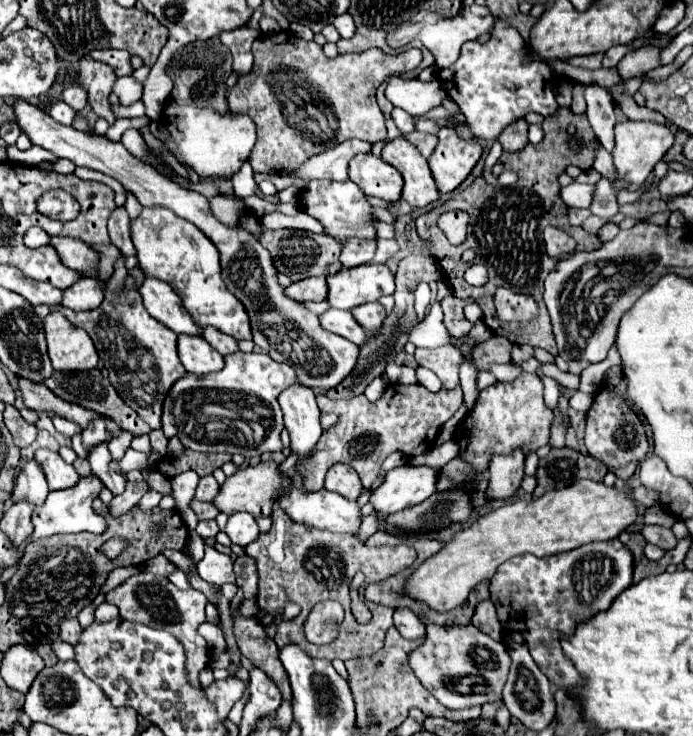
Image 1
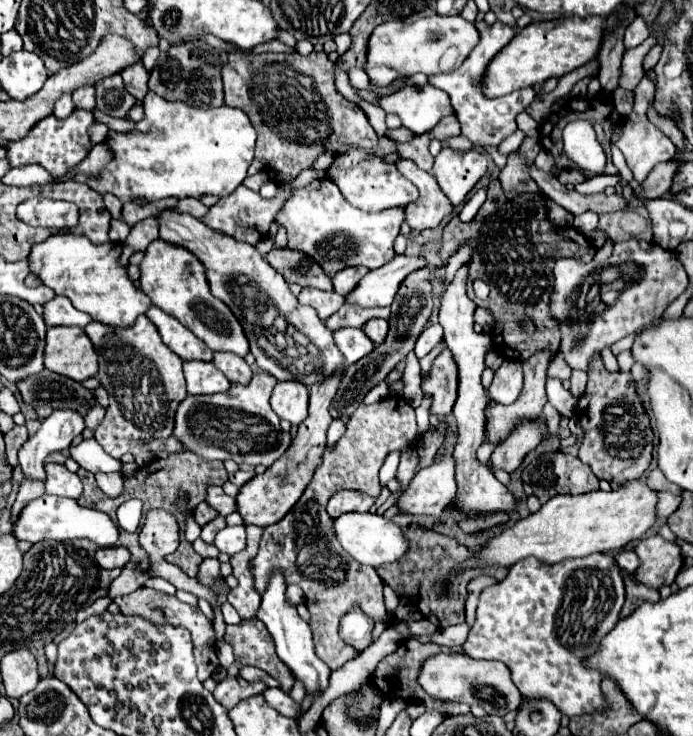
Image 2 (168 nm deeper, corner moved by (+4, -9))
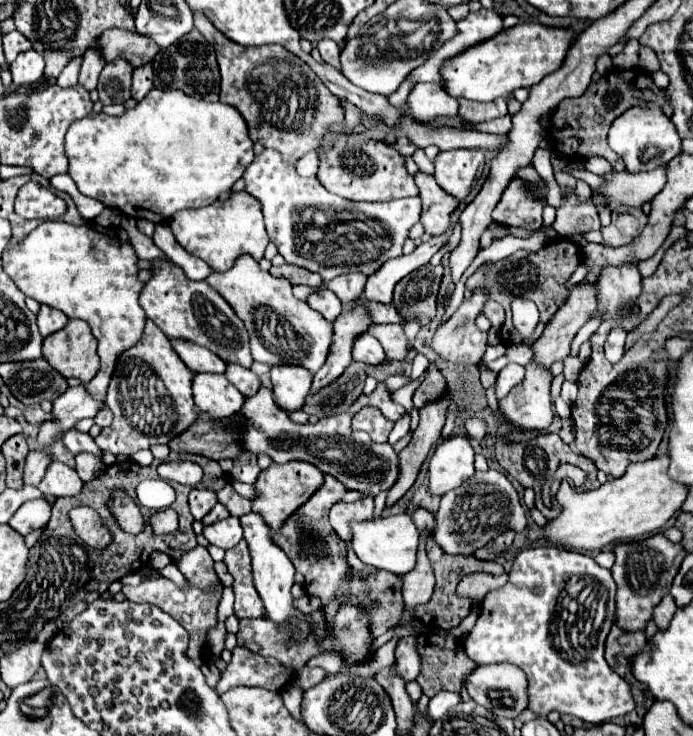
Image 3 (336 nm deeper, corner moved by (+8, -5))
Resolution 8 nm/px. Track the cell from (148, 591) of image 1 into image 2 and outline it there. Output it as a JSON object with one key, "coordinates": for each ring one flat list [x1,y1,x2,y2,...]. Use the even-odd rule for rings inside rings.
{"coordinates":[[140,587,136,589,134,593,130,595,122,595,122,597,116,597,114,599,118,605,120,605,120,611,124,615,142,615,146,617,148,621,156,623,156,625,164,625,164,623,172,623,172,625,180,625,180,627,186,627,190,633,192,633,192,639,194,639,194,657,196,657,196,665,198,665,198,679,200,681,206,681,216,669,218,669,218,655,216,655,216,633,214,633,214,627,212,627,212,621,198,609,198,607,192,607,188,603,180,603,174,595,166,595,162,591,156,591,156,589,146,589,146,587]]}

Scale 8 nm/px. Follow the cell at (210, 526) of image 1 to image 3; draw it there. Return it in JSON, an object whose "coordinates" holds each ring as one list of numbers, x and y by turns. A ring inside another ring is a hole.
{"coordinates":[[218,503,218,505,202,519,202,523,204,523,204,525,212,525,212,523,216,523,216,521,220,521,220,519,226,519,226,517,230,517,228,509,224,509,224,505]]}

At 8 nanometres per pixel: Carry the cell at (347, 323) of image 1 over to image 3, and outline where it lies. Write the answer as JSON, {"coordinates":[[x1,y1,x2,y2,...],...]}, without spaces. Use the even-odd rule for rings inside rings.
{"coordinates":[[360,333,354,339,352,359,354,361,362,361,362,363,370,363,370,365,382,365,382,363,386,363,386,355,384,355,382,345,378,343,378,339,374,339,368,333]]}

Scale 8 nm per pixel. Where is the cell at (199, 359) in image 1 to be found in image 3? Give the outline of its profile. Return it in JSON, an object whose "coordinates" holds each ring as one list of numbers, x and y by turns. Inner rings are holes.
{"coordinates":[[194,373,194,401,200,411,224,419,240,411,244,395,222,373]]}

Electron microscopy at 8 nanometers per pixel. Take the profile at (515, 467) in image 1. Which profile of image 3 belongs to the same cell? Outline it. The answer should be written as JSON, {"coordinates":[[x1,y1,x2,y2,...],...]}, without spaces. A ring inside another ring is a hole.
{"coordinates":[[530,361,526,365,524,383,516,385,504,399,498,401,500,413,506,423,520,429,546,431,554,419,550,403,550,383,550,371,540,369]]}

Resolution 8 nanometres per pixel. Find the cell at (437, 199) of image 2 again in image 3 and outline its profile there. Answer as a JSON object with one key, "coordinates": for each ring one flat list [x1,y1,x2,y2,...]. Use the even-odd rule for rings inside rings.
{"coordinates":[[418,171,414,181,420,189,422,215,420,223,424,225,426,235,442,235,450,227,450,213,458,207,458,199,448,195,432,175]]}

